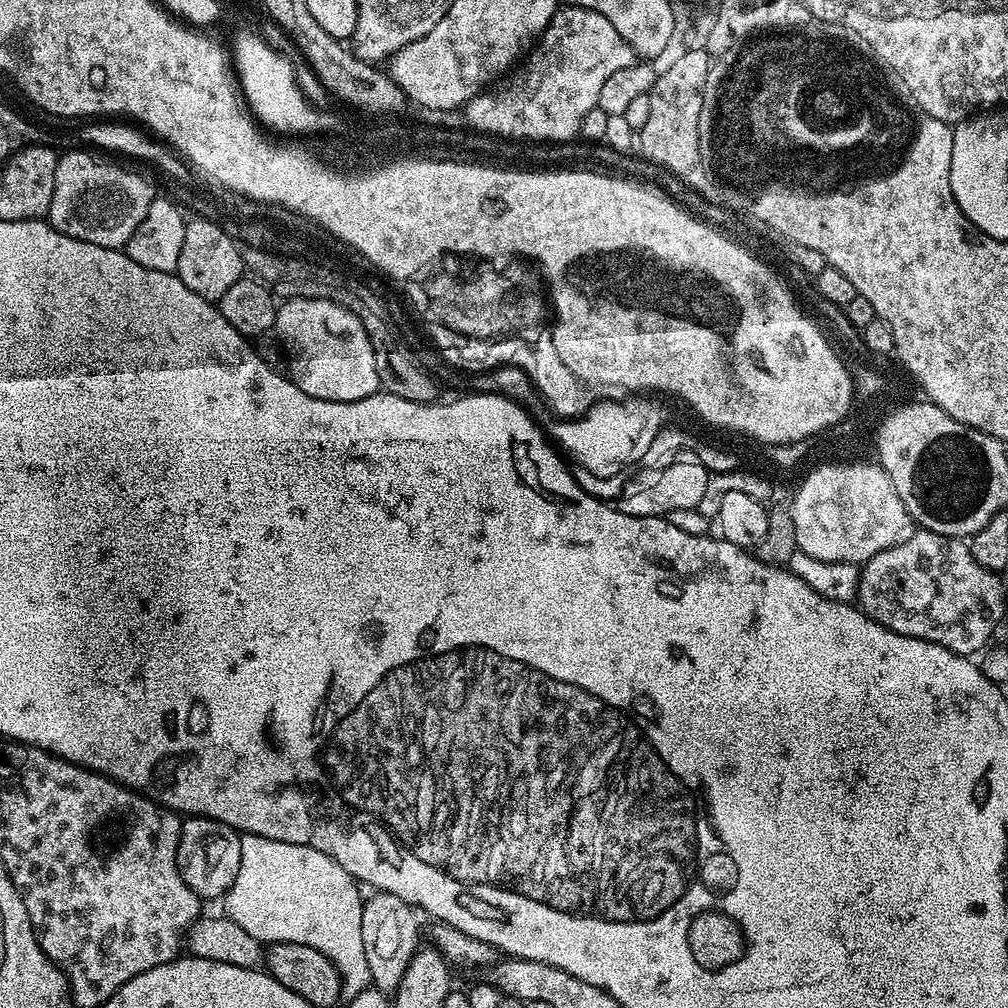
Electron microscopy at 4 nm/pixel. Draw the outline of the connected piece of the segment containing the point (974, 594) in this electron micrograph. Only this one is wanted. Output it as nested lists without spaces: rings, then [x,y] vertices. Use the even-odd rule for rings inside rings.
[[[916,530],[905,536],[902,542],[898,542],[878,554],[874,554],[874,558],[870,558],[862,565],[855,603],[858,605],[860,611],[866,613],[871,620],[878,622],[882,626],[886,626],[890,630],[894,630],[898,634],[909,636],[910,638],[922,638],[926,642],[934,642],[938,646],[942,646],[946,652],[956,652],[960,656],[972,658],[975,657],[974,654],[976,651],[979,653],[985,647],[983,644],[991,638],[992,631],[996,628],[996,623],[1004,616],[1004,584],[1000,579],[1001,577],[997,573],[986,570],[982,566],[978,566],[978,562],[974,562],[972,549],[963,539]]]

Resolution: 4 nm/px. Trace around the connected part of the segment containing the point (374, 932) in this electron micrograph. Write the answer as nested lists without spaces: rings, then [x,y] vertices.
[[[377,890],[372,898],[364,901],[362,947],[366,949],[371,985],[380,992],[395,993],[396,988],[402,982],[402,974],[406,974],[406,966],[410,964],[414,954],[421,947],[422,926],[420,930],[419,918],[421,919],[417,909],[389,892]]]

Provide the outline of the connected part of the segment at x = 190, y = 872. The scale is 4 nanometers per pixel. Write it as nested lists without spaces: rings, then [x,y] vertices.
[[[190,816],[181,823],[180,841],[178,842],[178,870],[182,874],[182,882],[194,890],[194,894],[205,901],[215,898],[223,898],[234,886],[234,878],[238,878],[238,866],[242,866],[242,842],[241,833],[235,828],[226,826],[217,820],[211,820],[208,816]]]

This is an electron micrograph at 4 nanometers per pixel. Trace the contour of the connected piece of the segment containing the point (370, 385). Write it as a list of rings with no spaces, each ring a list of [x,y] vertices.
[[[296,297],[283,301],[276,310],[275,335],[280,335],[284,348],[288,351],[287,375],[310,398],[322,398],[334,402],[354,402],[381,391],[378,366],[374,362],[374,350],[362,322],[350,310],[329,300]]]

